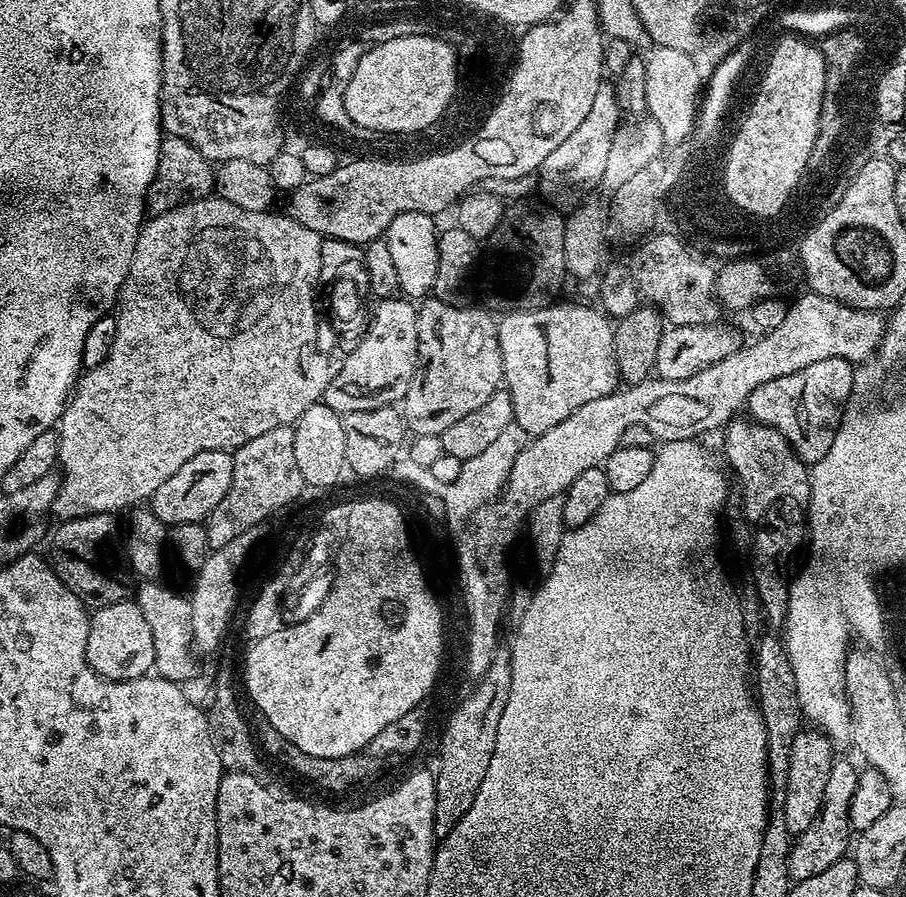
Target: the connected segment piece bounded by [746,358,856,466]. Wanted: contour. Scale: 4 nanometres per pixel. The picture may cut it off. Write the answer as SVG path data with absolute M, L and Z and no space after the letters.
M826 358L823 362L814 362L814 366L806 366L806 370L798 370L798 374L786 374L786 378L774 378L774 382L758 386L758 390L749 394L746 408L747 411L752 411L749 413L756 423L778 429L788 439L801 462L811 466L830 454L834 434L838 434L838 426L844 417L844 407L852 398L855 377L854 365L849 360Z

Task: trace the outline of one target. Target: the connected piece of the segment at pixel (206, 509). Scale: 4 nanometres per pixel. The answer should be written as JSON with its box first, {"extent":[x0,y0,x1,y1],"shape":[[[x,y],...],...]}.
{"extent":[150,450,234,526],"shape":[[[206,450],[194,454],[182,470],[170,474],[162,486],[158,486],[152,495],[150,507],[165,526],[194,522],[195,524],[207,521],[208,516],[226,498],[226,490],[230,490],[230,478],[234,474],[232,452],[228,450]]]}

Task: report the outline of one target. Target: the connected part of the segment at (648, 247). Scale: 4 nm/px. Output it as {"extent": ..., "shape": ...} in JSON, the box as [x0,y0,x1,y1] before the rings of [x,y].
{"extent":[600,237,718,325],"shape":[[[650,237],[645,239],[636,249],[638,249],[637,252],[632,252],[629,256],[614,261],[608,269],[607,267],[603,269],[600,280],[600,296],[602,301],[604,300],[604,308],[609,312],[609,314],[607,313],[609,317],[621,318],[641,306],[655,305],[669,321],[672,319],[673,325],[707,324],[717,319],[718,301],[714,295],[716,291],[716,268],[701,268],[700,263],[696,263],[685,255],[684,249],[680,248],[680,244],[677,244],[676,240],[667,237],[663,239]]]}

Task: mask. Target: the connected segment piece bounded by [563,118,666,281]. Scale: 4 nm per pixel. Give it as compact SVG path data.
M636 118L632 121L634 122L622 122L618 130L615 131L614 139L610 144L609 157L606 158L606 170L603 171L595 192L585 196L563 219L563 262L565 273L569 277L574 276L577 281L593 279L601 269L602 246L605 238L606 240L608 238L609 210L612 198L631 177L639 173L645 166L648 166L650 162L659 159L662 154L660 153L661 150L665 149L666 143L663 140L662 128L660 128L658 122L651 118Z

